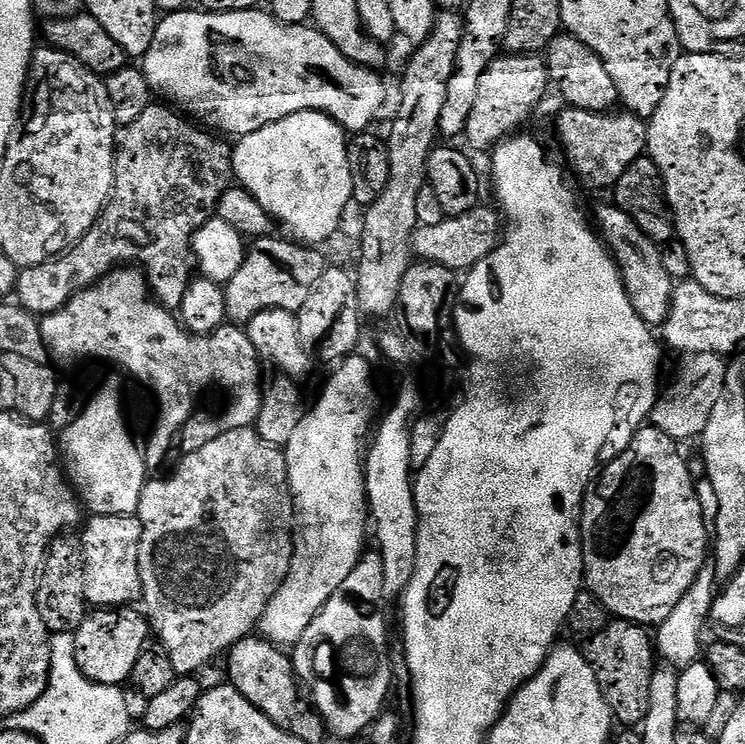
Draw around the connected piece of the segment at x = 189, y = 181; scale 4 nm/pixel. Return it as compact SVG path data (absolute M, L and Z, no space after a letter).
M153 102L146 109L145 113L142 114L142 118L138 118L138 122L130 122L123 125L116 134L116 187L112 190L112 198L108 202L107 209L100 215L96 225L76 245L62 253L61 256L55 256L52 260L42 262L38 266L20 269L20 277L16 280L16 290L14 293L20 307L27 312L31 312L37 318L43 318L50 315L51 312L56 312L62 306L66 306L66 302L70 302L70 298L74 298L82 290L93 288L103 276L110 275L113 268L137 264L146 273L155 299L159 300L169 310L179 309L180 303L183 302L183 296L186 294L189 283L194 276L192 274L192 268L194 272L192 240L198 234L198 230L202 230L202 226L206 226L206 222L217 215L220 199L226 194L226 190L233 187L234 184L236 171L232 165L233 145L231 143L227 144L227 142L229 143L227 139L205 130L199 123L193 122L187 115L181 114L175 107L169 106L164 102Z

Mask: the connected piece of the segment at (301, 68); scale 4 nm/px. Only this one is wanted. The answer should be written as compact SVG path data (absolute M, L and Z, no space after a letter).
M264 10L192 11L169 12L157 23L154 42L150 42L150 50L142 58L142 71L153 93L160 95L161 92L165 101L171 102L201 125L217 133L239 138L254 134L262 130L262 126L278 122L290 114L325 112L337 120L345 133L364 134L371 129L368 127L383 110L384 84L380 81L381 73L352 63L315 26L280 24Z

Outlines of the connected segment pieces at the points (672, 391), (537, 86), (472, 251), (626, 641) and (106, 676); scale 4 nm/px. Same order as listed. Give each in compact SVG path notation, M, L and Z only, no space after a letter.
M688 354L681 360L684 361L677 366L676 377L669 382L668 389L655 397L656 409L650 420L651 427L677 442L703 437L706 422L710 422L718 398L722 398L729 366L729 361L718 354Z
M539 55L497 56L486 74L482 74L482 83L478 85L478 99L474 102L474 111L470 114L470 122L463 135L463 139L468 140L467 147L488 154L505 140L517 135L523 129L520 127L535 114L536 107L543 102L548 88L550 92L548 65Z
M478 206L461 216L447 217L442 222L438 222L438 226L417 227L416 233L412 235L413 253L421 261L446 266L457 274L471 270L498 248L502 239L501 213L495 207L494 209L484 207Z
M613 619L598 634L587 637L582 651L598 678L598 686L612 708L615 723L620 726L640 726L650 710L652 671L658 666L658 653L649 629L628 620Z
M117 606L93 611L76 629L74 658L78 662L78 670L82 670L90 682L124 686L131 681L138 654L142 654L150 640L150 624L145 613L134 609L132 606Z

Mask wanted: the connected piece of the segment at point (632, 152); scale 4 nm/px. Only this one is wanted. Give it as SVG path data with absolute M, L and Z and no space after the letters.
M571 106L561 109L556 116L556 136L564 143L564 156L568 159L570 172L572 167L571 175L576 175L586 187L615 189L618 178L622 178L622 174L626 174L634 162L645 159L648 151L648 121L641 116L635 116L627 110L609 114Z

